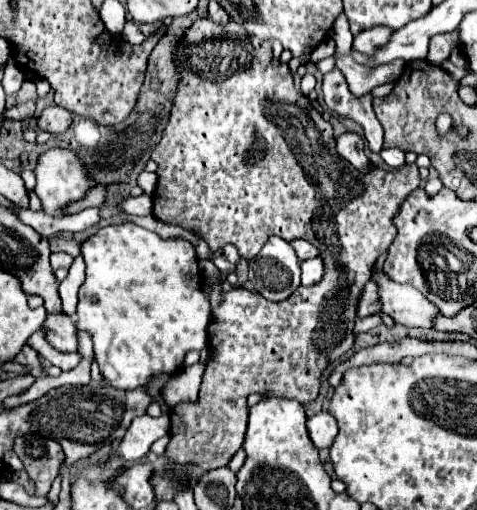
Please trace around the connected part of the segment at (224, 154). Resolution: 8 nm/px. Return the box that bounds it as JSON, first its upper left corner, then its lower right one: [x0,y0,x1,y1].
[152,19,420,471]

